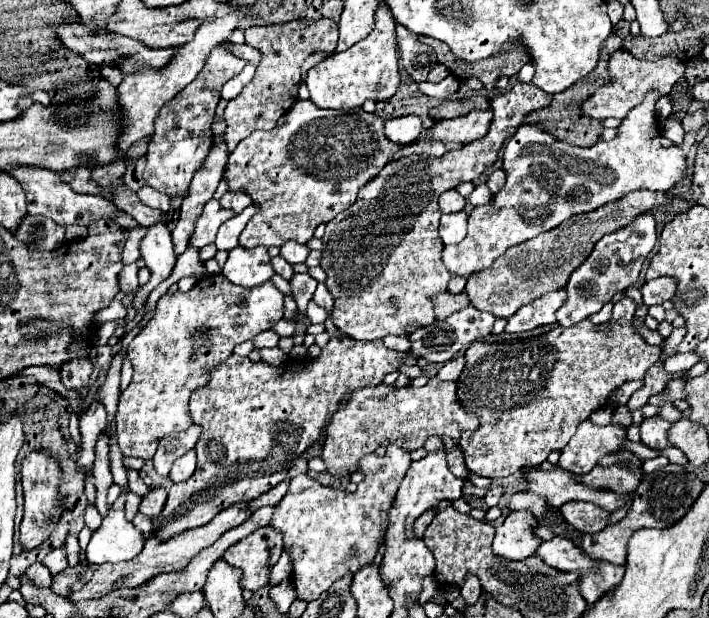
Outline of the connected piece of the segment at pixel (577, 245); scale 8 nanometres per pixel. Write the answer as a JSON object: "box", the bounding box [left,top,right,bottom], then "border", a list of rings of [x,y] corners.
{"box":[466,191,692,319],"border":[[[632,191],[632,195],[616,199],[614,203],[606,203],[606,207],[598,207],[598,211],[590,211],[586,215],[574,215],[574,219],[568,219],[566,223],[562,223],[562,227],[554,227],[554,231],[546,231],[546,235],[538,235],[538,239],[530,239],[526,243],[520,243],[518,247],[510,247],[510,251],[506,251],[506,255],[500,255],[492,263],[492,267],[470,275],[466,283],[466,293],[472,301],[472,307],[488,311],[494,317],[508,319],[522,305],[532,303],[534,299],[538,299],[548,291],[564,287],[570,279],[570,273],[590,255],[594,245],[604,235],[622,229],[636,215],[652,211],[658,205],[660,211],[666,211],[670,215],[688,211],[692,207],[692,203],[682,203],[666,193]]]}

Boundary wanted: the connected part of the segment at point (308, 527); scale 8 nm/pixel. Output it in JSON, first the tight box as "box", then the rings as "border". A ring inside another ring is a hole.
{"box":[270,445,412,601],"border":[[[388,445],[386,455],[364,455],[358,472],[364,475],[354,493],[336,491],[321,485],[307,474],[290,481],[290,489],[276,505],[270,525],[284,535],[284,545],[292,549],[292,577],[298,599],[314,601],[344,573],[356,573],[366,563],[372,563],[388,527],[388,509],[406,475],[412,459],[398,445]]]}

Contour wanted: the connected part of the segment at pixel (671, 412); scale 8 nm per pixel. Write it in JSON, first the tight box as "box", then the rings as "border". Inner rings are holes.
{"box":[658,403,682,423],"border":[[[664,403],[664,405],[660,405],[660,413],[658,413],[662,419],[666,419],[666,421],[670,421],[670,423],[674,423],[678,417],[682,417],[682,413],[674,407],[674,403]]]}

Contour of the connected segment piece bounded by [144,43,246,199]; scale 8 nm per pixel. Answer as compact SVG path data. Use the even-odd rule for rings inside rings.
M226 43L218 45L210 53L204 69L196 75L196 79L160 109L154 123L154 135L148 143L148 153L146 153L148 159L144 169L146 185L150 185L160 193L166 193L168 197L176 197L176 195L180 195L182 199L188 197L190 181L194 173L202 167L212 147L210 125L214 121L214 111L220 101L220 89L230 77L238 75L244 69L244 65L246 63L242 59L228 53Z

